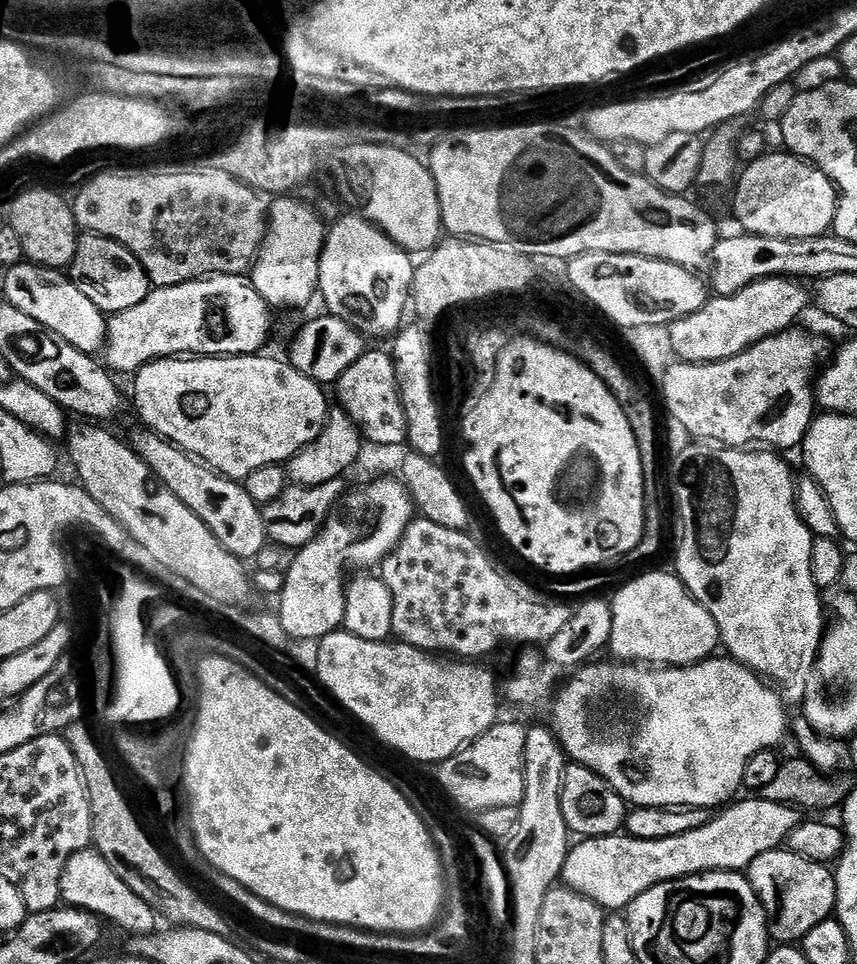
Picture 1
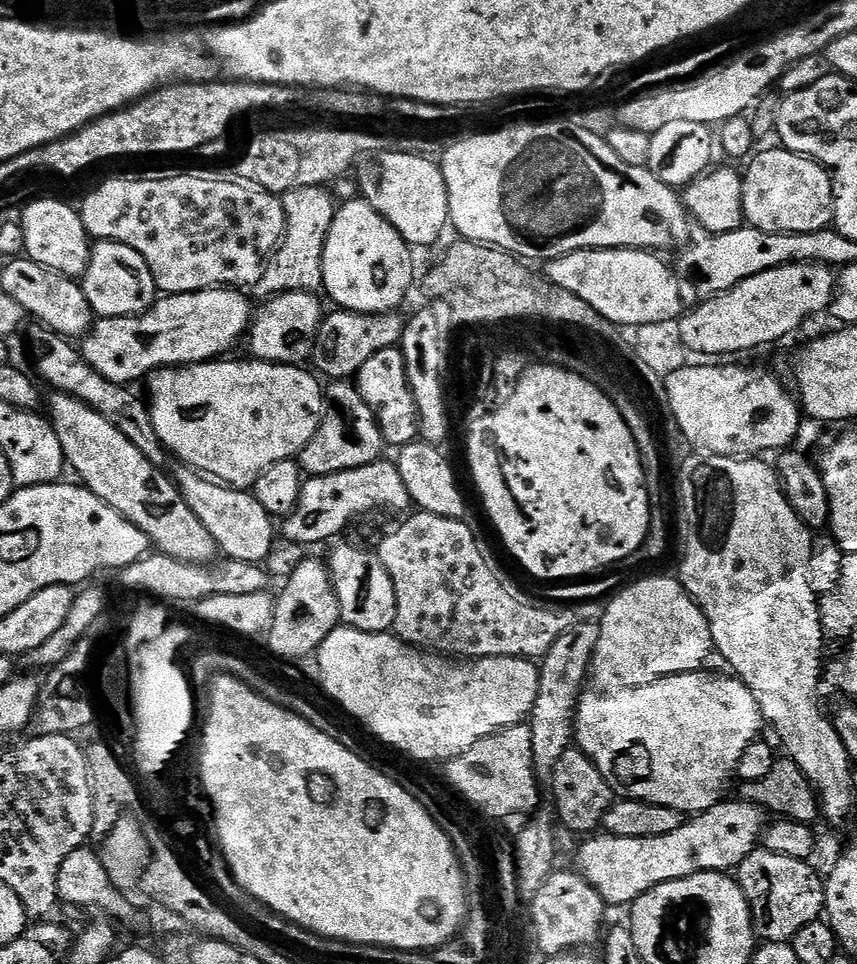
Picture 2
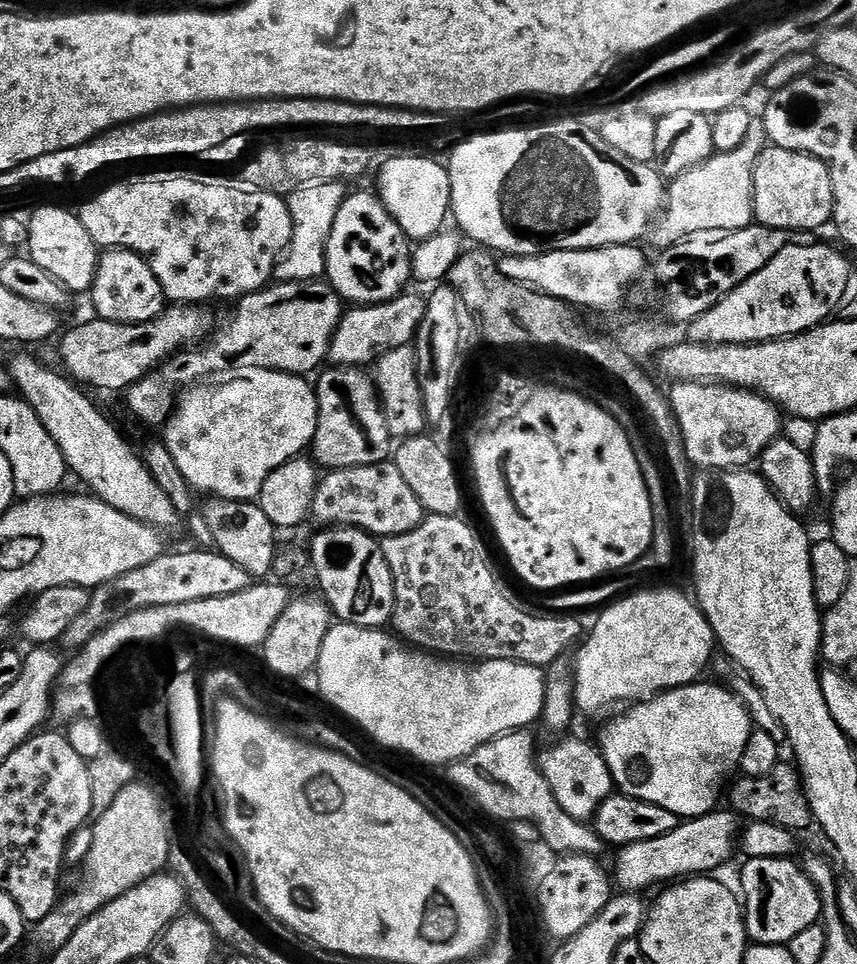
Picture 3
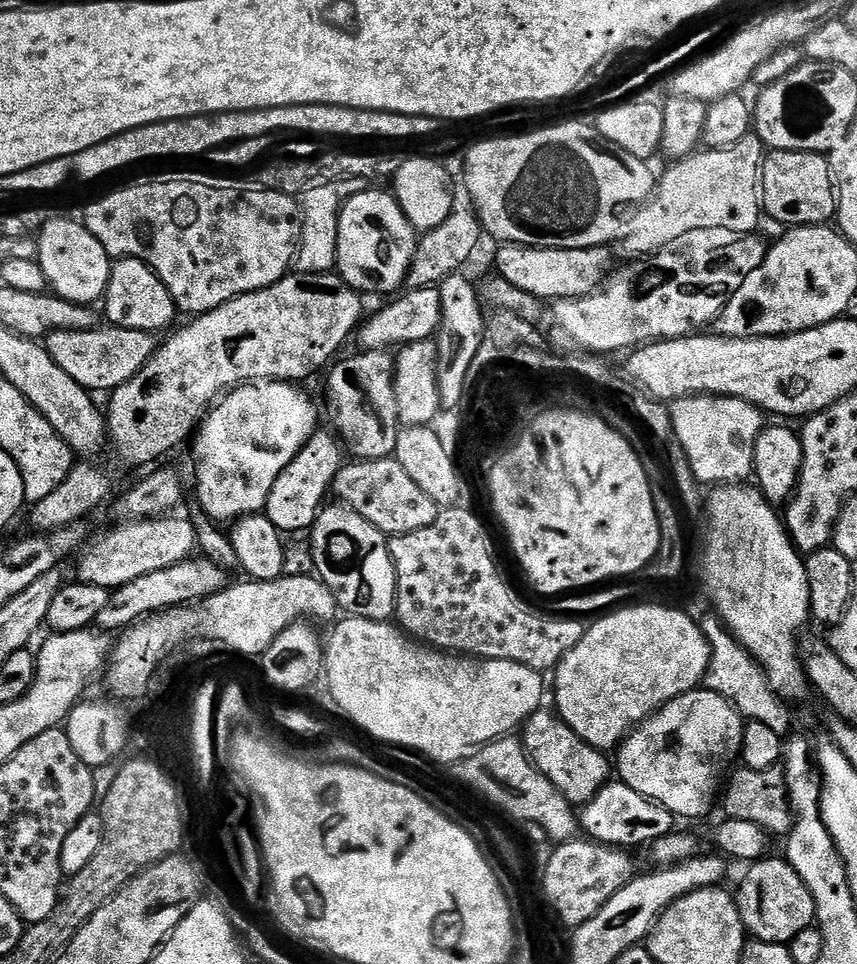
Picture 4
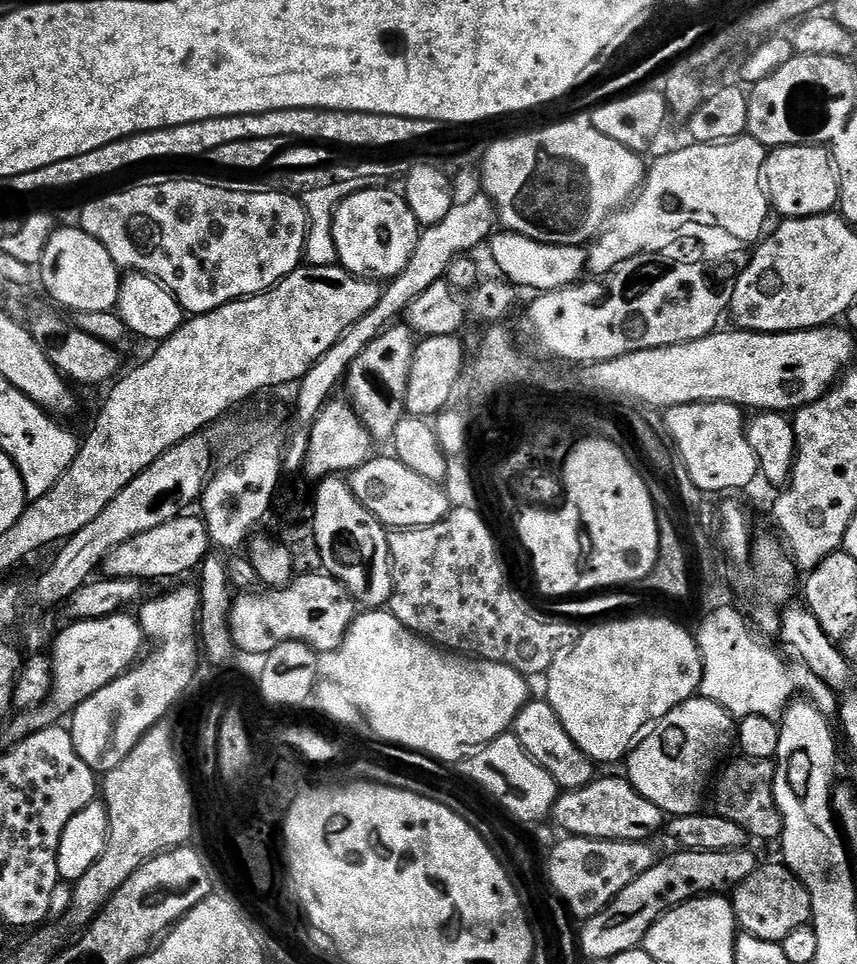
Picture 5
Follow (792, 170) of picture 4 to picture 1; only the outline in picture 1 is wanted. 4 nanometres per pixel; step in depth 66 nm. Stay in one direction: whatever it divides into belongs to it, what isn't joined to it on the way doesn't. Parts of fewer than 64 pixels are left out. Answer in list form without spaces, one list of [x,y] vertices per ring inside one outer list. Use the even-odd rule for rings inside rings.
[[[769,151],[757,158],[739,173],[735,181],[736,197],[732,200],[732,208],[736,211],[737,222],[744,227],[741,229],[750,236],[787,240],[829,235],[838,203],[836,185],[815,164],[787,151],[779,151]]]

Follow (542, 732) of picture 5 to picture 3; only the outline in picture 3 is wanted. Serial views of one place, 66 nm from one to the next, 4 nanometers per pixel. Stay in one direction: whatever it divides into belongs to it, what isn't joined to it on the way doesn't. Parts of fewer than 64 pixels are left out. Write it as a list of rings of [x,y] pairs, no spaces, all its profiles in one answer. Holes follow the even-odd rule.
[[[568,738],[557,739],[560,740],[557,744],[552,744],[545,752],[543,749],[539,753],[540,772],[546,778],[550,790],[554,790],[554,798],[558,798],[558,806],[562,806],[562,810],[566,810],[566,814],[570,814],[570,818],[588,822],[595,817],[596,812],[602,806],[602,802],[606,802],[606,798],[610,798],[614,794],[610,766],[606,766],[606,758],[600,753],[599,747],[595,743],[587,744],[584,740],[564,739]]]

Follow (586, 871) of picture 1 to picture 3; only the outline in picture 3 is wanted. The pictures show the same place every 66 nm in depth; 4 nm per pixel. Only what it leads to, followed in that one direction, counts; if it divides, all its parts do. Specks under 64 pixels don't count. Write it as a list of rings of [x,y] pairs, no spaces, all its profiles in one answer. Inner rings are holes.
[[[717,810],[706,816],[688,818],[681,822],[670,834],[662,838],[650,838],[646,842],[625,844],[616,856],[614,884],[624,894],[644,894],[655,884],[667,885],[681,878],[696,878],[701,874],[712,874],[732,856],[732,848],[738,844],[738,817],[731,810]]]

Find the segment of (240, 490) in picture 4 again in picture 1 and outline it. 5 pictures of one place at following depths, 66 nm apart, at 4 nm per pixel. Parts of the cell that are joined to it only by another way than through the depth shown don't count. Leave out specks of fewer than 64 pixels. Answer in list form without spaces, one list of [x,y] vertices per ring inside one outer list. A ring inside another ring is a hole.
[[[257,354],[254,356],[194,356],[191,358],[165,358],[155,360],[146,366],[142,366],[134,373],[136,380],[132,384],[132,396],[136,399],[136,412],[141,416],[143,427],[151,428],[161,436],[162,439],[170,441],[176,447],[182,449],[190,456],[195,456],[202,464],[208,465],[213,472],[220,473],[230,480],[243,482],[258,466],[270,466],[271,464],[283,465],[291,456],[298,454],[310,442],[314,442],[320,436],[328,422],[328,413],[330,411],[330,400],[324,397],[325,389],[316,384],[306,374],[302,374],[287,359],[275,360],[272,356]]]

